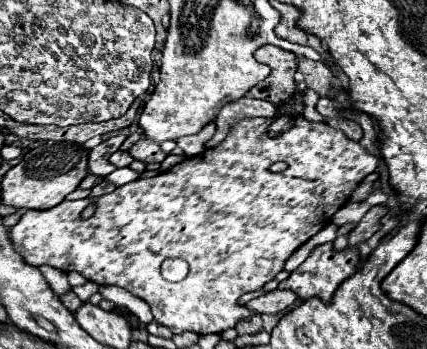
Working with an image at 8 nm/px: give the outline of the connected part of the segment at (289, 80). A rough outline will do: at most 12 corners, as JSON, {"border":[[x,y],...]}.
{"border":[[261,46],[257,62],[271,74],[249,94],[275,106],[295,92],[293,52]]}

